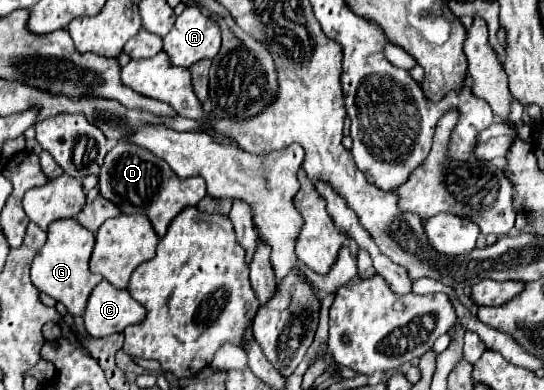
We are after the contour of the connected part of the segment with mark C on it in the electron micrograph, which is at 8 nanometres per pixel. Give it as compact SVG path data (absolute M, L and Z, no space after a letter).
M101 280L89 296L83 320L89 336L103 338L141 322L145 314L143 304L133 300L127 290L113 288L107 280Z

